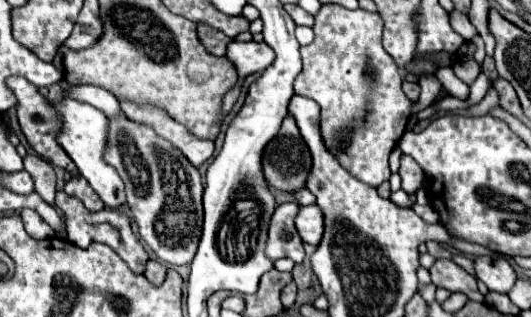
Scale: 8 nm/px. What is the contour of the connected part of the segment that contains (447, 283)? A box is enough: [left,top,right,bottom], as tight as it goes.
[430,259,484,301]

